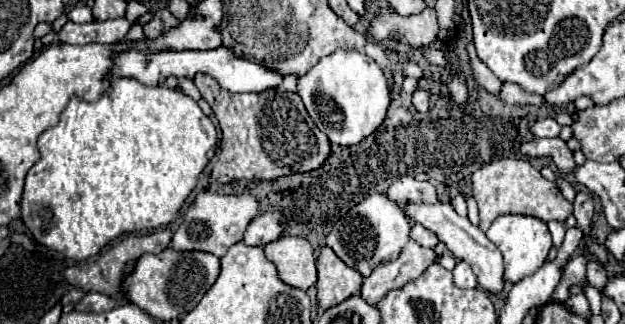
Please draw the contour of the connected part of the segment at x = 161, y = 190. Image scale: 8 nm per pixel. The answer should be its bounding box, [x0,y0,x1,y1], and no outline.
[21,78,218,260]

